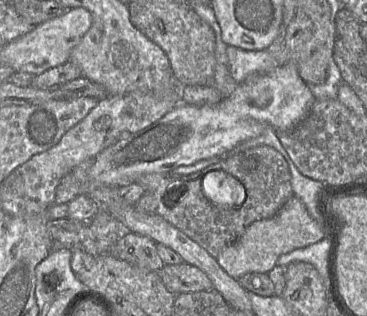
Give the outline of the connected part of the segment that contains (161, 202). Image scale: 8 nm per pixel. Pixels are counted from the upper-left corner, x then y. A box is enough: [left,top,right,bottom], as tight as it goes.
[137,146,294,257]

